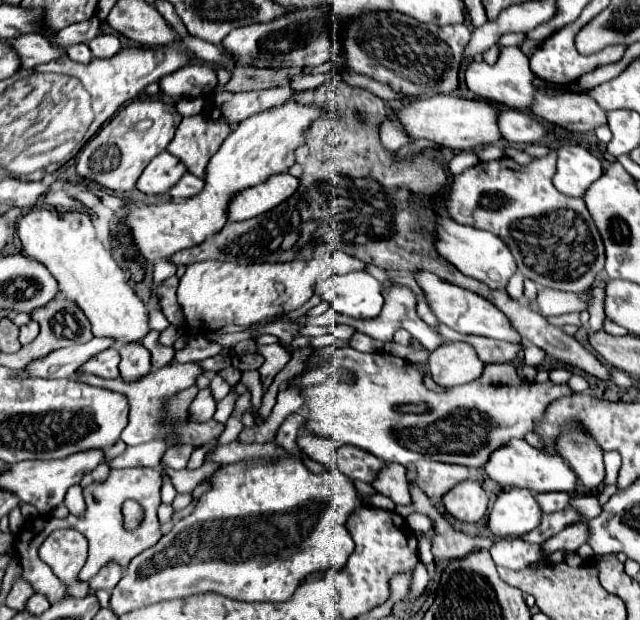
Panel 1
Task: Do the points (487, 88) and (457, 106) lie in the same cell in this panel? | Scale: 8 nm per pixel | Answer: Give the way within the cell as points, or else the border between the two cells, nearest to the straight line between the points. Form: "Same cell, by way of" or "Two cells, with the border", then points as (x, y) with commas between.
Two cells, with the border (478, 98), (483, 98), (487, 101), (492, 101), (494, 104), (498, 104), (498, 106), (503, 108)

